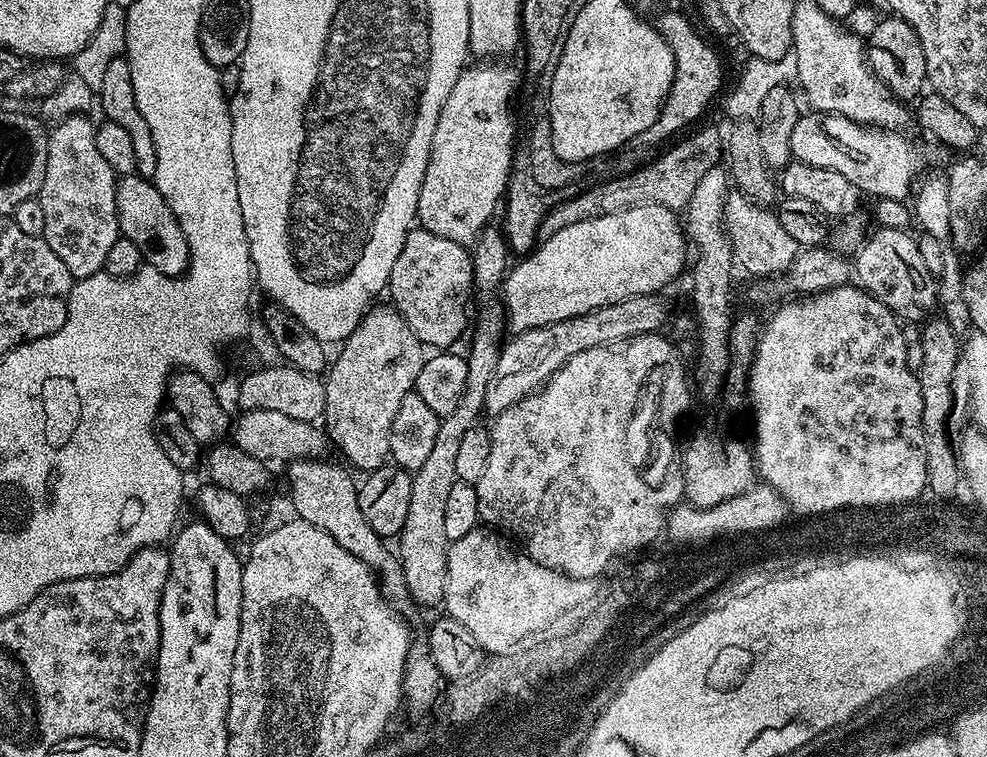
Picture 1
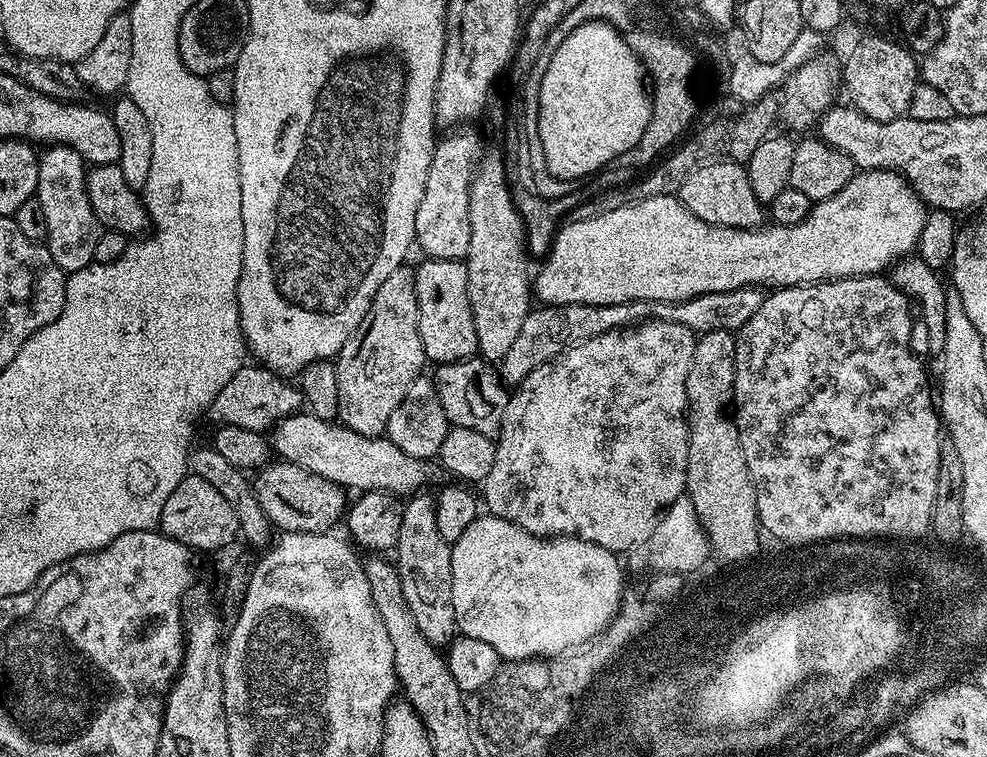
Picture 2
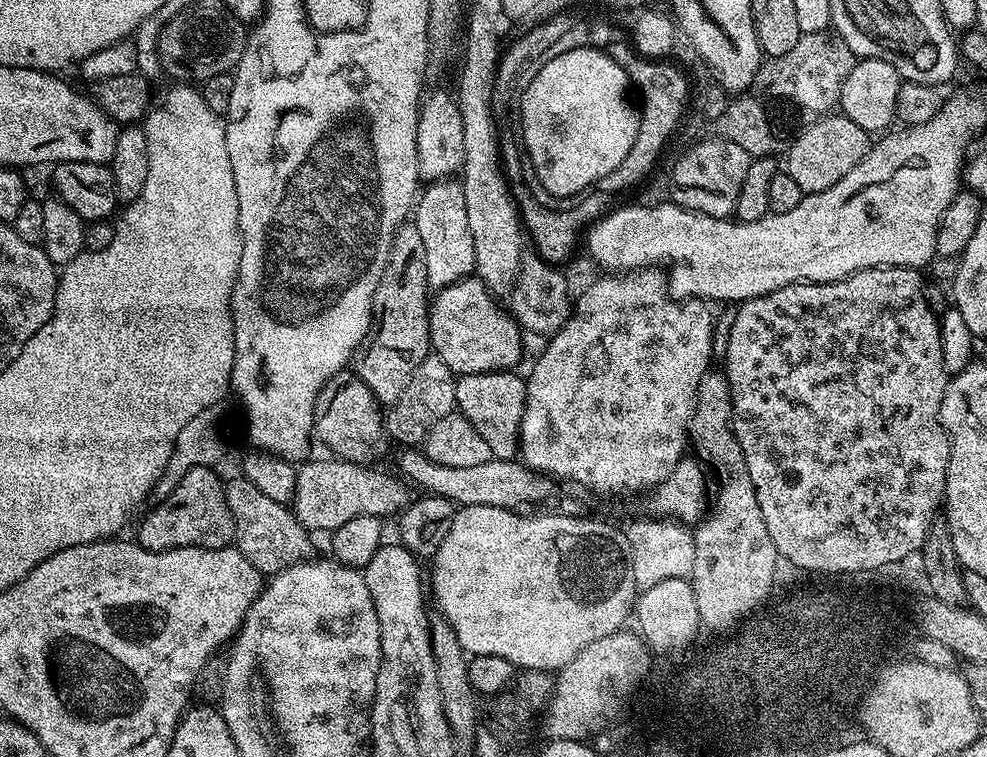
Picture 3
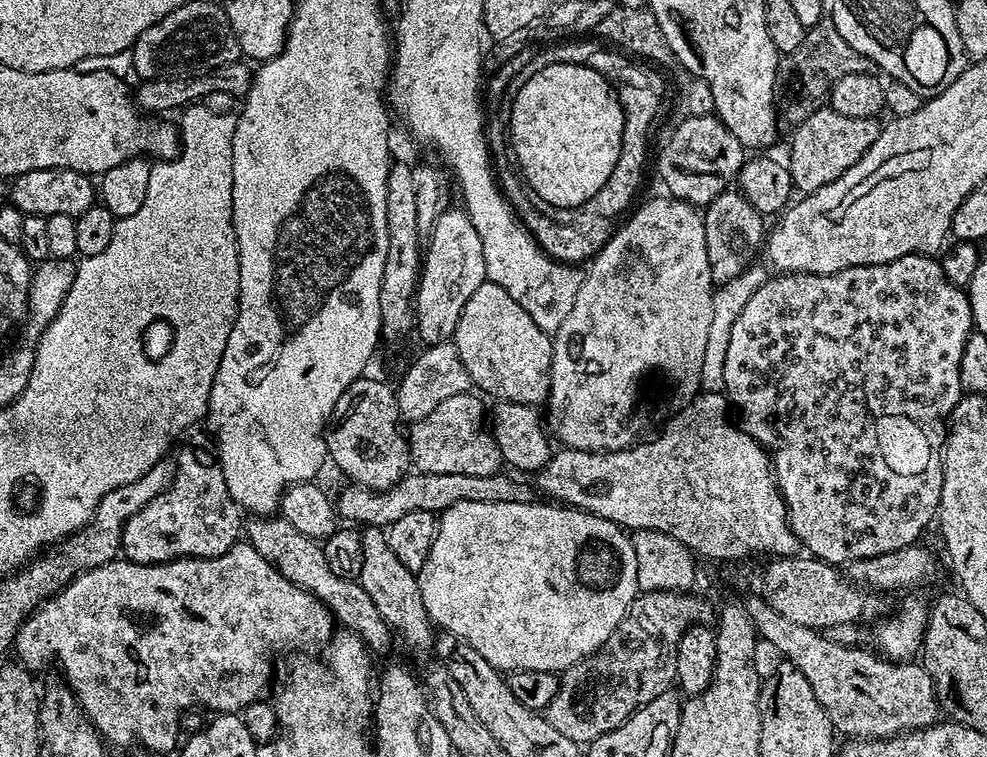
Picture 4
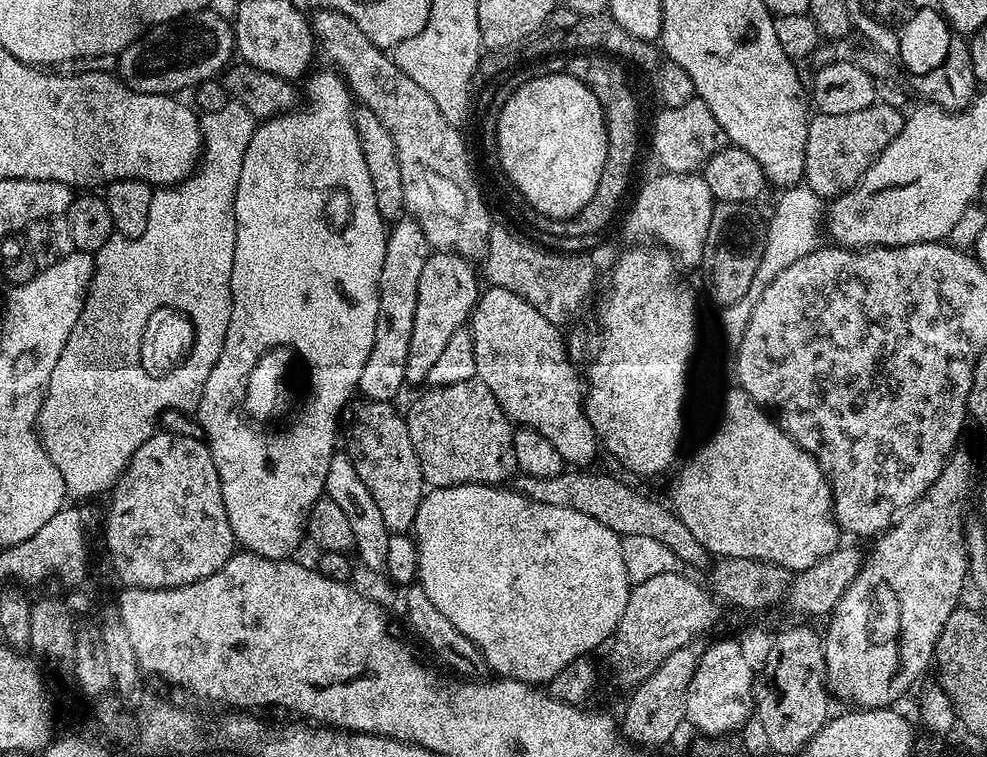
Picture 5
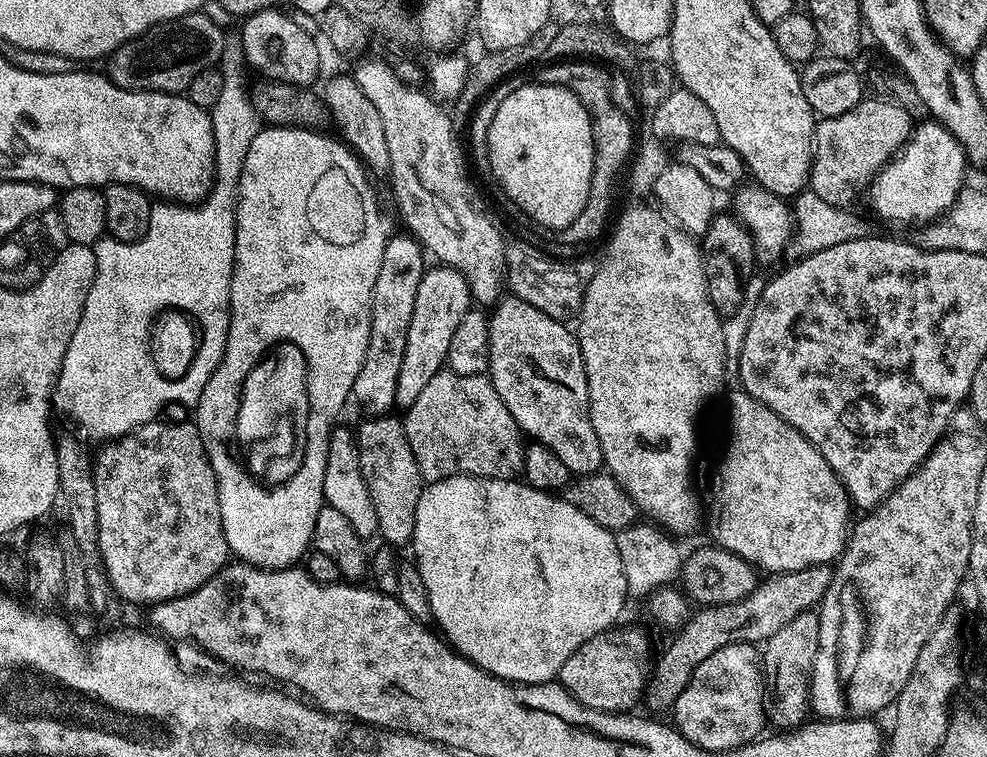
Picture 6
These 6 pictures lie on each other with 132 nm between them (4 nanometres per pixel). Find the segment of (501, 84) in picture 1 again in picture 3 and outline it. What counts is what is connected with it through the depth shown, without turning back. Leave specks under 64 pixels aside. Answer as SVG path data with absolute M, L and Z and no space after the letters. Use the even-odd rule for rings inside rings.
M459 179L433 180L419 193L414 204L414 222L426 249L426 278L432 290L449 288L454 282L473 275L476 267L474 238L470 236L470 221L466 218L466 194Z

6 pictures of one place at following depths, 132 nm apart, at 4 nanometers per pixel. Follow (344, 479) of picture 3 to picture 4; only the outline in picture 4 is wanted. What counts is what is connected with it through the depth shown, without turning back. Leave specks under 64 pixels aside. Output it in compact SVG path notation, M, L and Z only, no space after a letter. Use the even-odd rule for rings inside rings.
M413 471L404 476L394 487L385 492L375 492L360 484L349 483L348 488L335 497L337 513L345 521L356 526L387 526L398 522L414 510L426 510L437 514L446 511L458 502L522 502L531 504L537 499L538 492L531 483L523 484L515 475L479 476L478 474L426 474Z

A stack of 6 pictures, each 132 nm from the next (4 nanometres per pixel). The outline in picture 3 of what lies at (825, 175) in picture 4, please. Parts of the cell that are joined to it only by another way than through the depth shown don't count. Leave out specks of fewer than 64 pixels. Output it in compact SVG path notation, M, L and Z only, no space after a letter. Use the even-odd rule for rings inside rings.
M842 114L825 115L813 124L807 125L796 137L786 148L786 171L806 194L830 190L834 182L846 178L846 174L850 174L850 170L854 170L854 166L862 162L870 147L870 134Z

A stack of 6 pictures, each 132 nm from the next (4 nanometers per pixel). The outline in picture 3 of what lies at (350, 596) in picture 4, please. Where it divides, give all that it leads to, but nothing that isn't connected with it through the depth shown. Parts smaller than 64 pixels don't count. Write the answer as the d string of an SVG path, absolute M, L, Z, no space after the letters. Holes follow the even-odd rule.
M243 478L228 480L224 486L226 502L230 506L230 514L234 518L235 547L240 549L246 558L261 574L275 574L292 564L298 564L309 559L308 551L312 548L313 537L309 529L298 522L296 513L291 507L274 502L274 498L266 498L254 482Z

